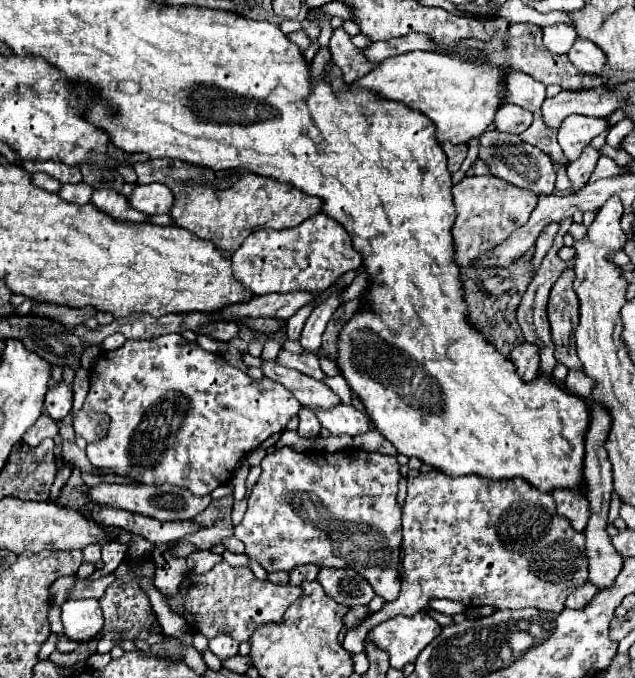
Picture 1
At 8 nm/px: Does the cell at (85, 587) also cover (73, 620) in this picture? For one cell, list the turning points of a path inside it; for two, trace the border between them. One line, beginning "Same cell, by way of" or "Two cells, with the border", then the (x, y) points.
Two cells, with the border (67, 599), (99, 599)

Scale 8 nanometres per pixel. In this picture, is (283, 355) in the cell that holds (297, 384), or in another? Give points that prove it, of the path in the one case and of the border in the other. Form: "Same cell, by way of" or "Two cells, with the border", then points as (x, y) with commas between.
Two cells, with the border (275, 360), (283, 367), (286, 366), (286, 368), (299, 370), (302, 374), (307, 374), (309, 377), (319, 381), (324, 381)

